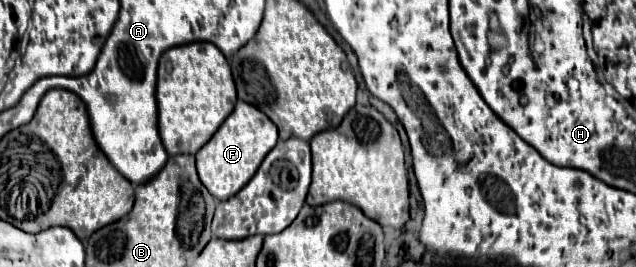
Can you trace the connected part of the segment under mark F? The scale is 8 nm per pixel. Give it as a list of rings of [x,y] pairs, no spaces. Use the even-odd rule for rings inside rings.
[[[239,100],[233,114],[221,124],[215,136],[197,152],[197,172],[205,188],[219,200],[235,196],[257,172],[263,158],[275,148],[277,126],[255,106]]]

